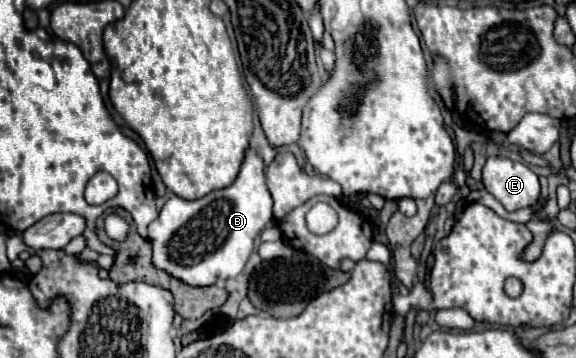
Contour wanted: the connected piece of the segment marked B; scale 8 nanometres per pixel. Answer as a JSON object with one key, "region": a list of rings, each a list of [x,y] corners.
{"region":[[[248,149],[242,169],[230,187],[194,201],[170,195],[158,219],[148,227],[154,267],[174,275],[174,279],[182,279],[190,287],[208,287],[236,277],[244,269],[256,237],[272,221],[272,197],[262,169],[256,149]]]}

